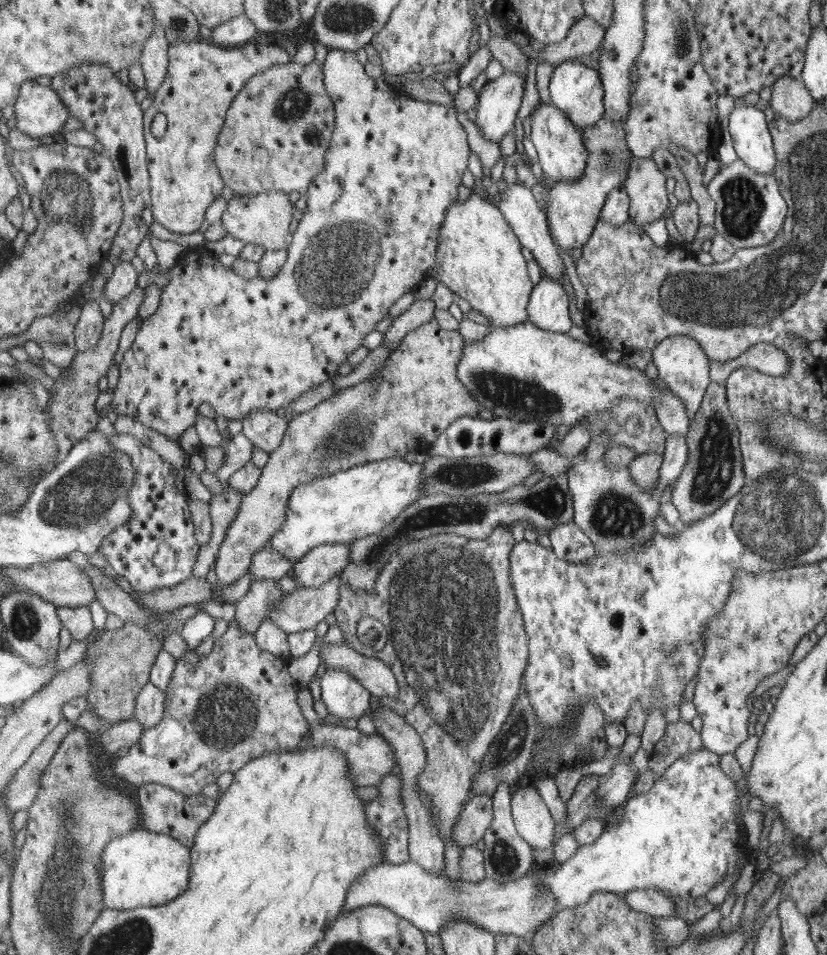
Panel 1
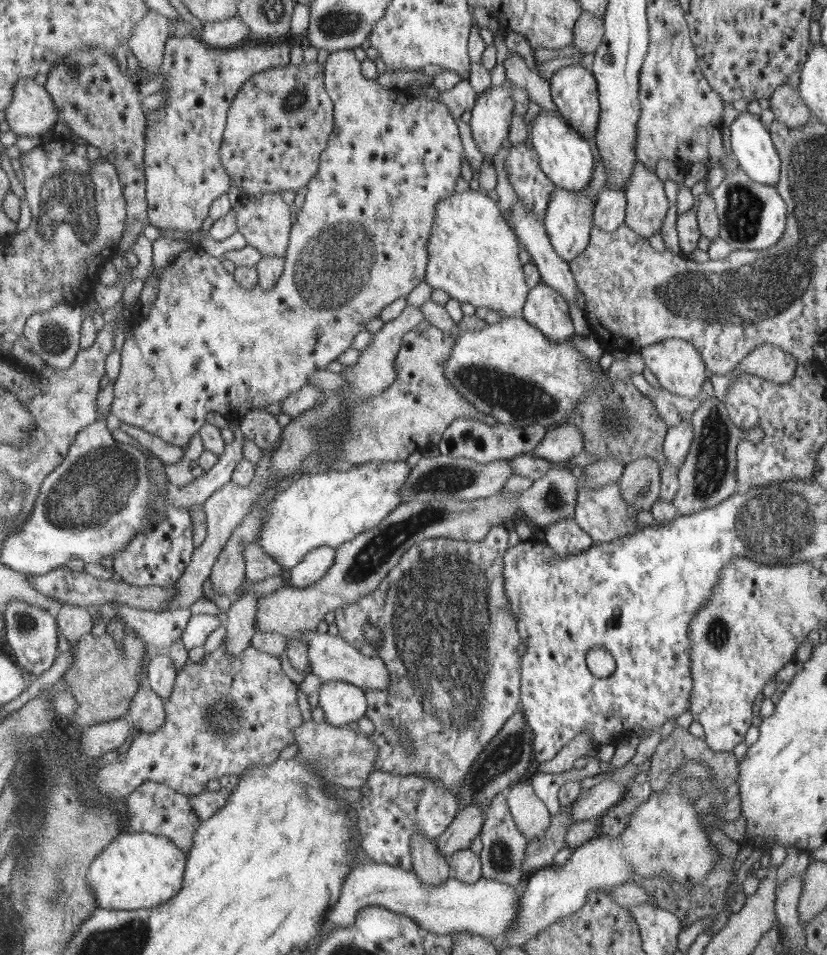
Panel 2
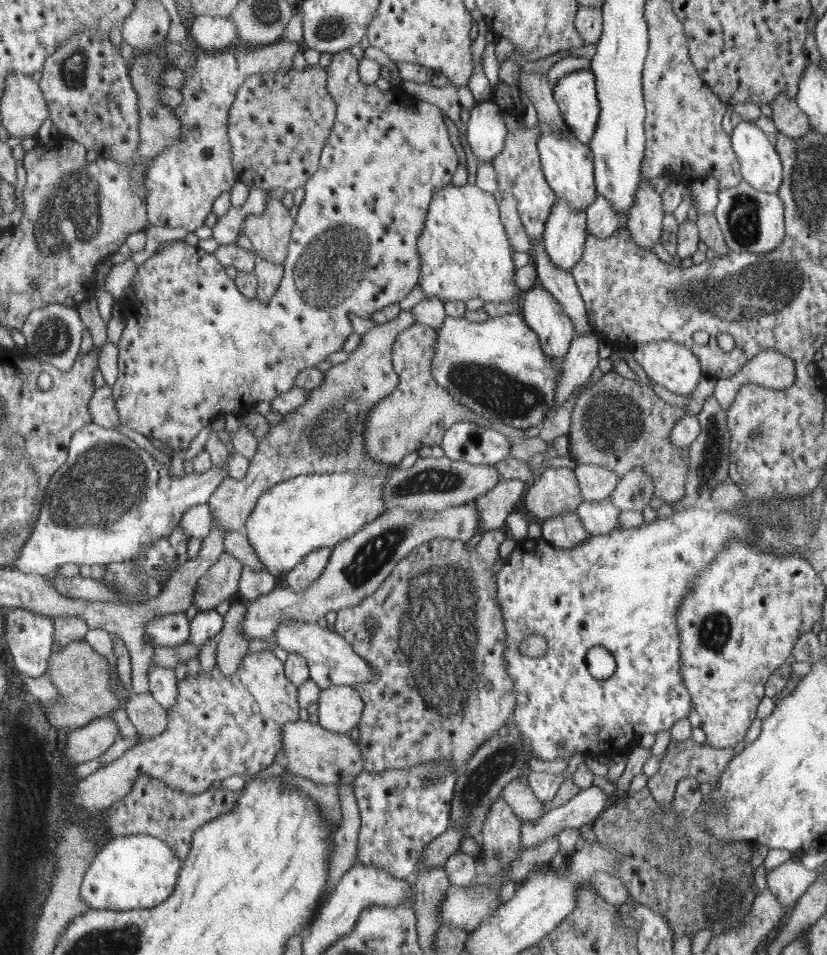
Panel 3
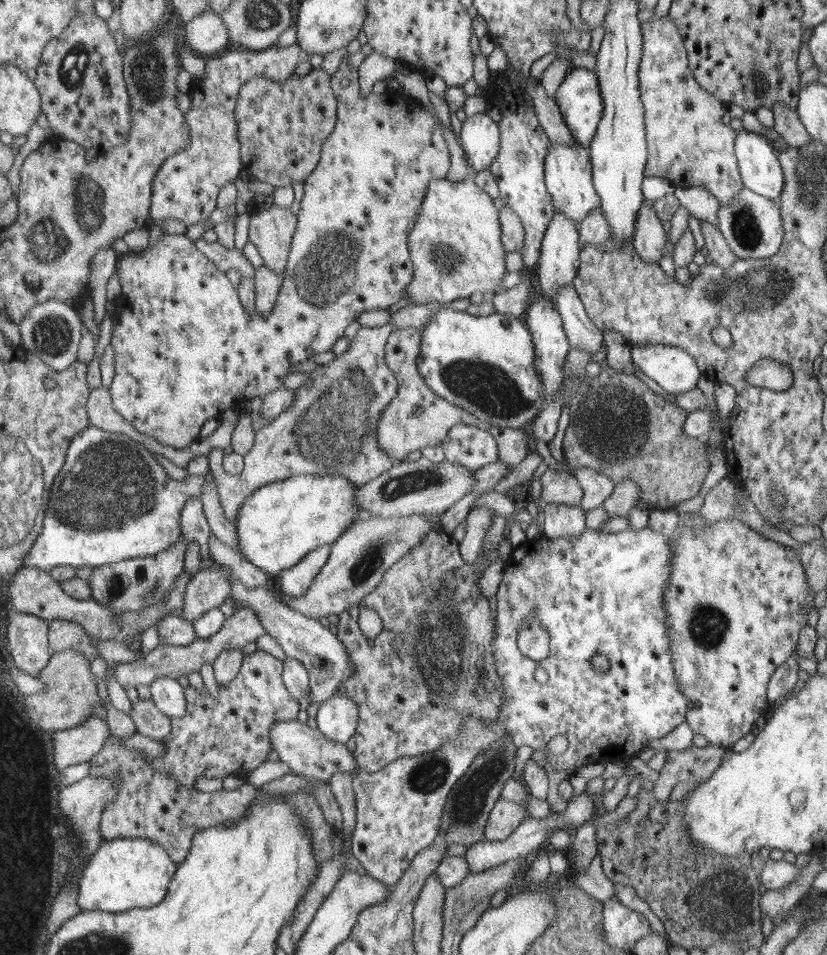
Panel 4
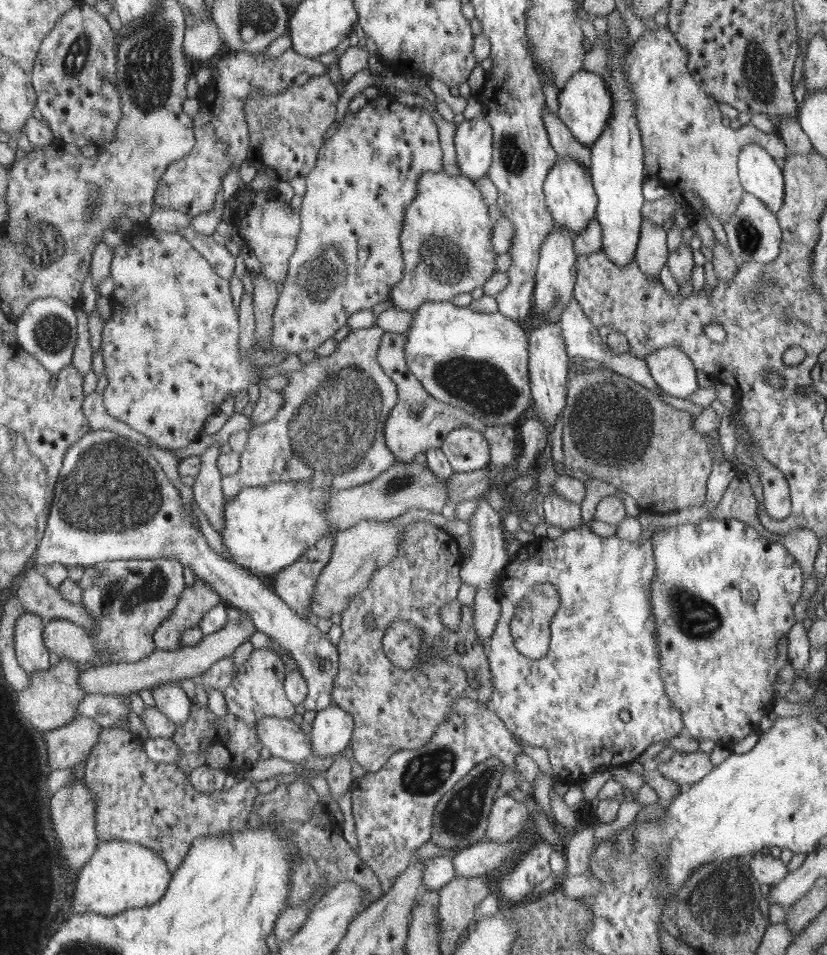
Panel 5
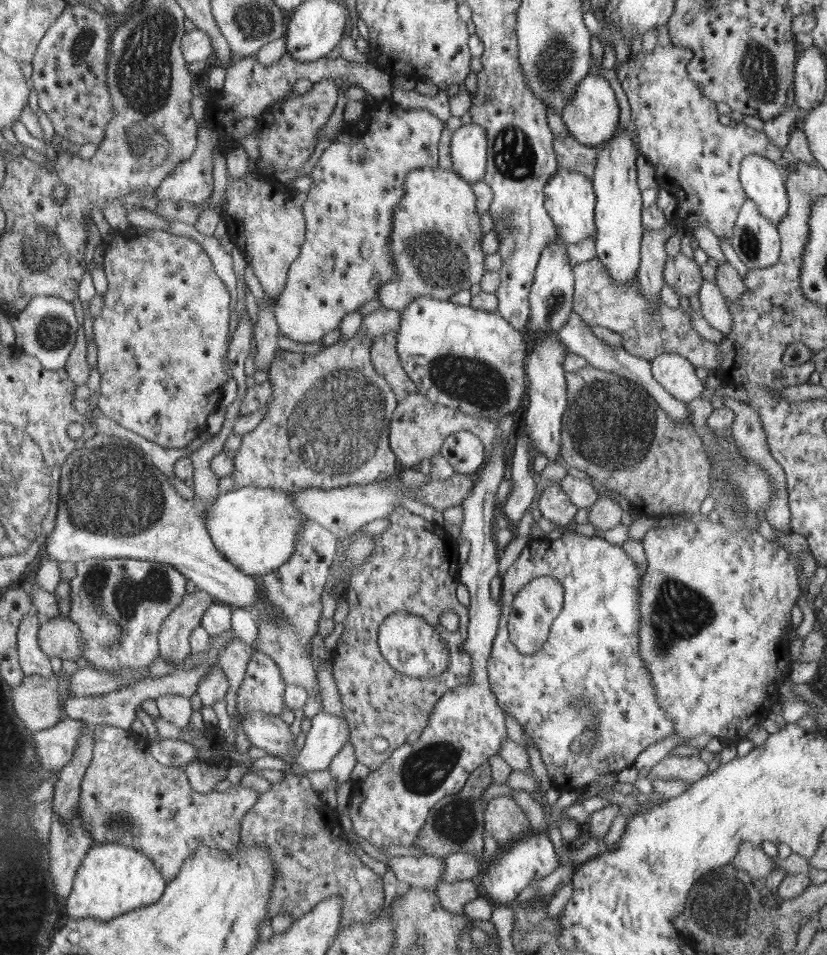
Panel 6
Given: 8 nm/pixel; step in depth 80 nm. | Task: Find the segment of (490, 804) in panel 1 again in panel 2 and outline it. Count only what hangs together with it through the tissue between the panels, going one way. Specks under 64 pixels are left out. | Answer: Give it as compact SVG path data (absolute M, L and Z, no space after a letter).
M468 805L464 810L458 810L455 820L435 840L438 852L448 860L460 850L468 849L470 843L481 834L485 812L480 805Z

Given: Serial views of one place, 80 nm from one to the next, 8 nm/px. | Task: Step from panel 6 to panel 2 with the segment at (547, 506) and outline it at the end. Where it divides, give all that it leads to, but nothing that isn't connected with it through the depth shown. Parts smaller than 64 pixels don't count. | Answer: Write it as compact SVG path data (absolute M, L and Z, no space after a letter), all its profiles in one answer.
M573 518L547 525L544 533L547 544L560 556L578 554L595 544L590 535L584 532Z

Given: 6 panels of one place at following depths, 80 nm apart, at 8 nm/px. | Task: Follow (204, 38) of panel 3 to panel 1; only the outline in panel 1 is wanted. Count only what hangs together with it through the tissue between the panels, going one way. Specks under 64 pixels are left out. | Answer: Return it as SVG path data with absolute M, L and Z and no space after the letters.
M244 14L215 26L208 41L221 46L240 46L252 40L256 32L256 26Z

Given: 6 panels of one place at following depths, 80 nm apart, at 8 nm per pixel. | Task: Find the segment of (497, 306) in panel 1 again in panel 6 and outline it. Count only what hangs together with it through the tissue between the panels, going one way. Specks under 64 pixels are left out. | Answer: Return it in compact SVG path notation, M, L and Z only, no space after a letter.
M426 166L409 172L405 180L405 196L395 209L391 234L391 249L396 258L398 279L408 287L408 296L429 296L443 301L459 291L472 290L472 286L480 286L481 291L491 294L495 294L500 286L499 271L486 270L485 260L489 254L488 246L484 246L484 238L488 238L488 226L484 226L484 214L478 214L477 198L471 185L453 170L436 166Z

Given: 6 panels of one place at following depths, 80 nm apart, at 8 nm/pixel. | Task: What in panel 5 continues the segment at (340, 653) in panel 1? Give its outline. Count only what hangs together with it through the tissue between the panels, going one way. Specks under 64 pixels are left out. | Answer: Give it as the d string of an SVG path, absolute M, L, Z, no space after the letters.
M90 430L67 450L60 472L55 483L55 496L51 501L48 526L35 554L35 568L42 569L54 563L66 567L84 567L120 560L177 558L181 563L190 566L197 576L196 579L208 583L220 595L223 603L247 613L252 622L255 622L258 631L267 634L298 662L299 670L309 688L303 702L306 710L318 712L332 703L332 689L339 674L339 647L332 644L328 635L318 628L315 621L302 618L291 610L284 599L268 588L263 577L248 575L241 566L225 561L208 545L200 529L193 524L191 516L183 508L183 503L177 495L178 488L174 486L173 481L168 480L168 474L164 473L160 461L154 459L148 447L136 442L132 437L116 434L115 430Z

